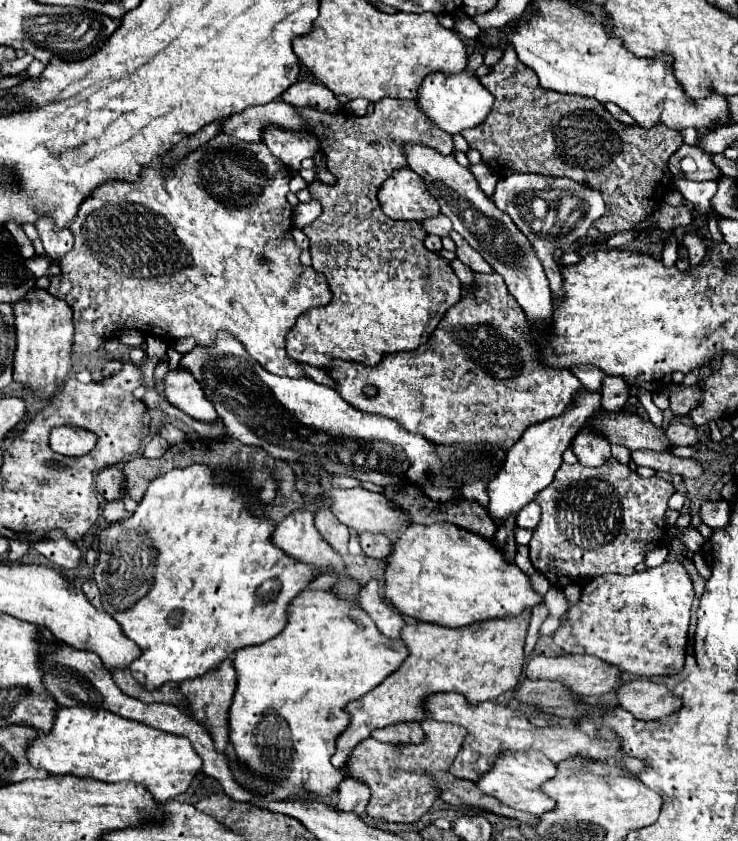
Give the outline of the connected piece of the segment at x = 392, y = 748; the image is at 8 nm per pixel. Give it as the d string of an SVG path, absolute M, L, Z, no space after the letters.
M432 718L420 722L424 730L422 744L384 744L374 738L366 738L358 742L346 762L346 774L354 780L364 782L372 796L366 806L368 818L374 822L396 822L396 824L412 824L418 822L440 796L440 788L436 784L434 772L448 772L460 744L464 742L466 728L446 722L436 722Z

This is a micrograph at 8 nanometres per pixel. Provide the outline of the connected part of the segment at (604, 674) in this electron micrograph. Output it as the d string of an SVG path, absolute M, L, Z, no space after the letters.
M538 654L538 656L528 660L524 674L528 680L560 682L570 692L574 692L578 696L598 696L598 694L604 694L608 690L616 690L622 684L620 672L616 670L616 666L610 666L602 660L598 660L596 656L556 656L556 658L550 658L550 656Z

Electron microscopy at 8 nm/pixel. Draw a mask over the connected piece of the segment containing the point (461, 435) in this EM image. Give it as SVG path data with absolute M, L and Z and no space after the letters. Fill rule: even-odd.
M492 272L492 274L476 274L476 288L474 292L468 292L462 288L462 300L458 304L454 304L446 314L444 318L440 320L440 324L436 326L436 330L430 334L428 342L422 344L420 348L416 350L410 350L410 352L396 352L396 354L384 354L384 358L380 360L380 364L376 366L364 366L360 362L348 362L348 360L342 360L342 358L334 358L334 364L326 368L326 372L330 374L330 378L336 382L336 392L354 408L362 410L362 412L368 412L368 414L380 414L380 416L386 416L390 420L396 420L404 426L404 430L412 432L412 434L420 434L424 438L428 438L430 442L434 444L458 444L458 442L478 442L478 440L486 440L486 442L492 442L496 446L502 446L502 448L510 448L512 444L516 444L520 440L520 436L524 434L524 430L528 426L534 426L534 424L540 424L544 420L550 420L550 418L556 418L558 414L564 414L574 398L578 396L578 392L584 388L582 382L570 372L570 370L552 370L552 368L544 368L536 354L534 354L534 344L532 340L528 338L528 334L524 334L524 324L528 322L526 314L520 310L518 302L512 298L512 294L508 294L508 288L504 286L504 280L500 278L500 274ZM366 386L374 386L376 388L376 394L374 396L368 396L364 392Z

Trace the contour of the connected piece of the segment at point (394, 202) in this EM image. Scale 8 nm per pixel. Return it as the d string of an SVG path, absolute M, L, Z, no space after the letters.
M410 168L390 174L378 190L378 200L384 214L392 220L424 220L440 214L436 198L428 194L424 178Z

